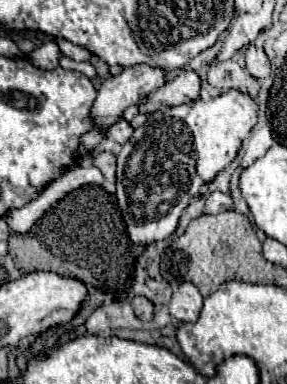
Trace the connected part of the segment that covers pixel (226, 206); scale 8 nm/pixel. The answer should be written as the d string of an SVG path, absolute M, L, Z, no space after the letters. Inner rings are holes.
M213 192L213 194L209 194L209 198L207 198L205 214L219 214L219 212L225 212L225 210L231 210L231 208L233 208L233 200L231 200L229 194Z

